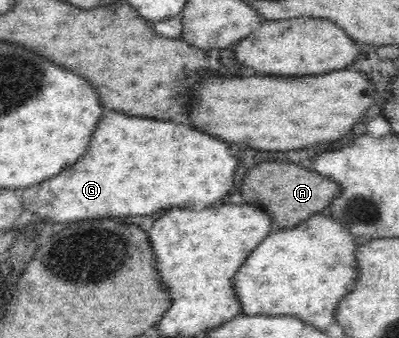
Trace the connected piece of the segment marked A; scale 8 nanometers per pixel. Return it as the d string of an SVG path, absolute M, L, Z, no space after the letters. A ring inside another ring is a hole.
M267 162L267 164L259 164L257 168L253 168L247 174L241 192L249 204L261 204L261 206L267 204L265 208L271 212L275 226L279 226L279 230L281 230L281 228L297 226L297 222L303 222L309 216L327 208L337 196L341 196L341 186L339 186L339 182L333 182L327 176L321 176L313 170L305 170L301 164Z

